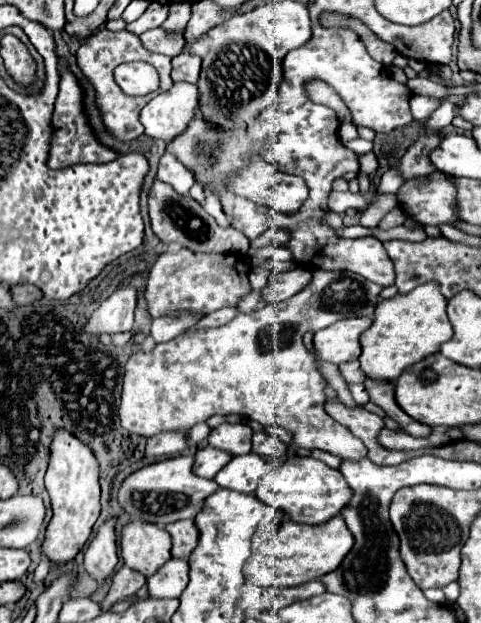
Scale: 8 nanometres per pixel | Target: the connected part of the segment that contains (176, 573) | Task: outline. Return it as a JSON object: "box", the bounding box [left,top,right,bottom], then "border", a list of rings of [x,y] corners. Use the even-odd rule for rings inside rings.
{"box":[147,557,189,599],"border":[[[171,557],[165,565],[159,567],[159,571],[147,579],[149,595],[155,599],[169,599],[169,597],[181,597],[181,591],[187,587],[189,575],[189,563],[187,559]]]}

